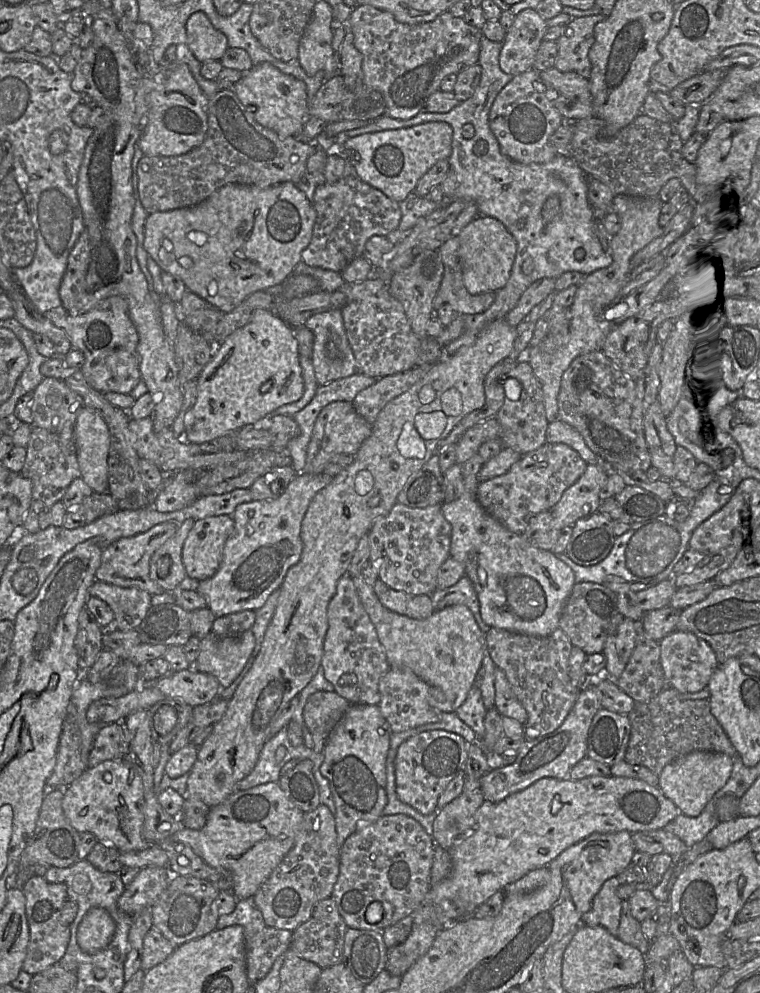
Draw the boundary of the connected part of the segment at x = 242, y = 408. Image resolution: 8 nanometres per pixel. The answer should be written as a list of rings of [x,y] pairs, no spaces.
[[[256,309],[246,325],[235,330],[220,345],[214,347],[212,359],[197,379],[197,398],[191,414],[191,424],[186,428],[183,437],[185,441],[192,444],[211,443],[246,425],[256,424],[279,407],[296,402],[302,397],[304,382],[298,341],[294,329],[276,314],[265,309]]]

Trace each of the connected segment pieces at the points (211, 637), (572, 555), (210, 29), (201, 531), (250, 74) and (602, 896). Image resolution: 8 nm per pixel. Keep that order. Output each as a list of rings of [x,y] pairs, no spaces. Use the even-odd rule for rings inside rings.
[[[247,630],[235,637],[218,637],[212,631],[200,640],[193,668],[215,676],[227,688],[240,674],[255,647],[255,636]]]
[[[600,511],[578,519],[564,553],[578,565],[599,563],[609,554],[615,540],[612,521]]]
[[[202,11],[193,13],[186,23],[187,44],[198,61],[204,63],[209,60],[221,60],[228,49],[227,36],[216,29],[209,18]]]
[[[231,515],[195,521],[182,548],[182,562],[188,577],[202,581],[216,573],[226,541],[234,529],[235,523]]]
[[[269,62],[254,65],[234,84],[233,90],[241,103],[253,113],[263,127],[275,131],[279,137],[301,137],[308,117],[308,95],[306,84],[281,72]]]
[[[617,877],[606,880],[592,901],[591,909],[581,917],[582,924],[602,926],[618,937],[622,899],[617,895],[620,883]]]

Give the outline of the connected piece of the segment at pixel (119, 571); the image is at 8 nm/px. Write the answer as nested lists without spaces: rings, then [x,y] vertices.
[[[164,522],[144,533],[132,537],[120,538],[102,551],[100,566],[95,573],[95,579],[100,582],[124,588],[137,588],[150,595],[161,595],[166,591],[150,579],[150,559],[152,555],[170,538],[180,524]]]

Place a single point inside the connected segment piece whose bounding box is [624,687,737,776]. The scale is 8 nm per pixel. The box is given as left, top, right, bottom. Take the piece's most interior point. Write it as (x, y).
(665, 728)

